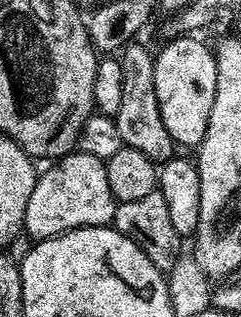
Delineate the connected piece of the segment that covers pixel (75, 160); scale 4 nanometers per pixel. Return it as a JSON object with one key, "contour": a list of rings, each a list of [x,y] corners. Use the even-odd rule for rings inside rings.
{"contour":[[[74,150],[69,155],[50,163],[46,168],[49,169],[38,175],[35,190],[31,190],[31,202],[27,202],[24,231],[31,235],[34,241],[50,240],[52,236],[59,236],[62,232],[69,232],[73,228],[99,228],[112,225],[118,203],[111,194],[111,185],[107,182],[104,160],[80,150]]]}

